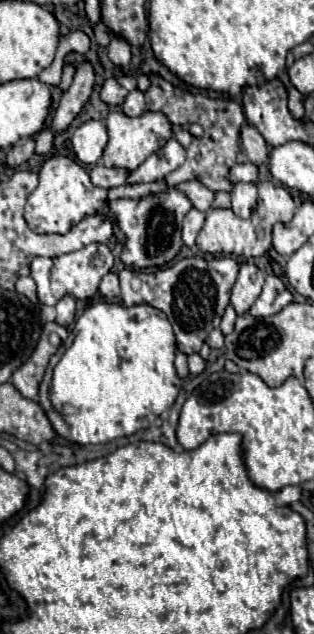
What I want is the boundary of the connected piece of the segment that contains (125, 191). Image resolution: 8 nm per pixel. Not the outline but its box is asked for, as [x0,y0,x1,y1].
[108,182,166,200]

